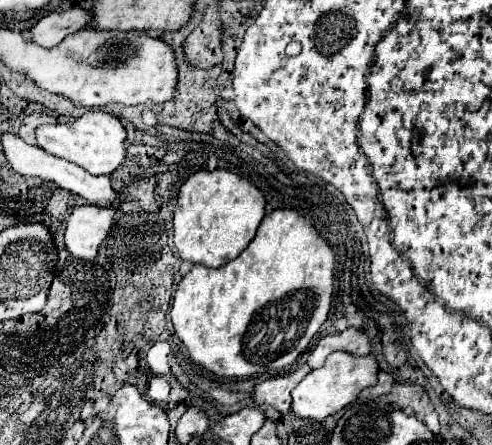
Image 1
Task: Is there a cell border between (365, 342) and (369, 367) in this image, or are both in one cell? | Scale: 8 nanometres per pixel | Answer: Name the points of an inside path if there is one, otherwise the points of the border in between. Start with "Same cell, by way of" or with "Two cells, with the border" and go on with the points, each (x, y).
Two cells, with the border (312, 370), (322, 367), (327, 357), (335, 351), (346, 351), (357, 357), (371, 354)

